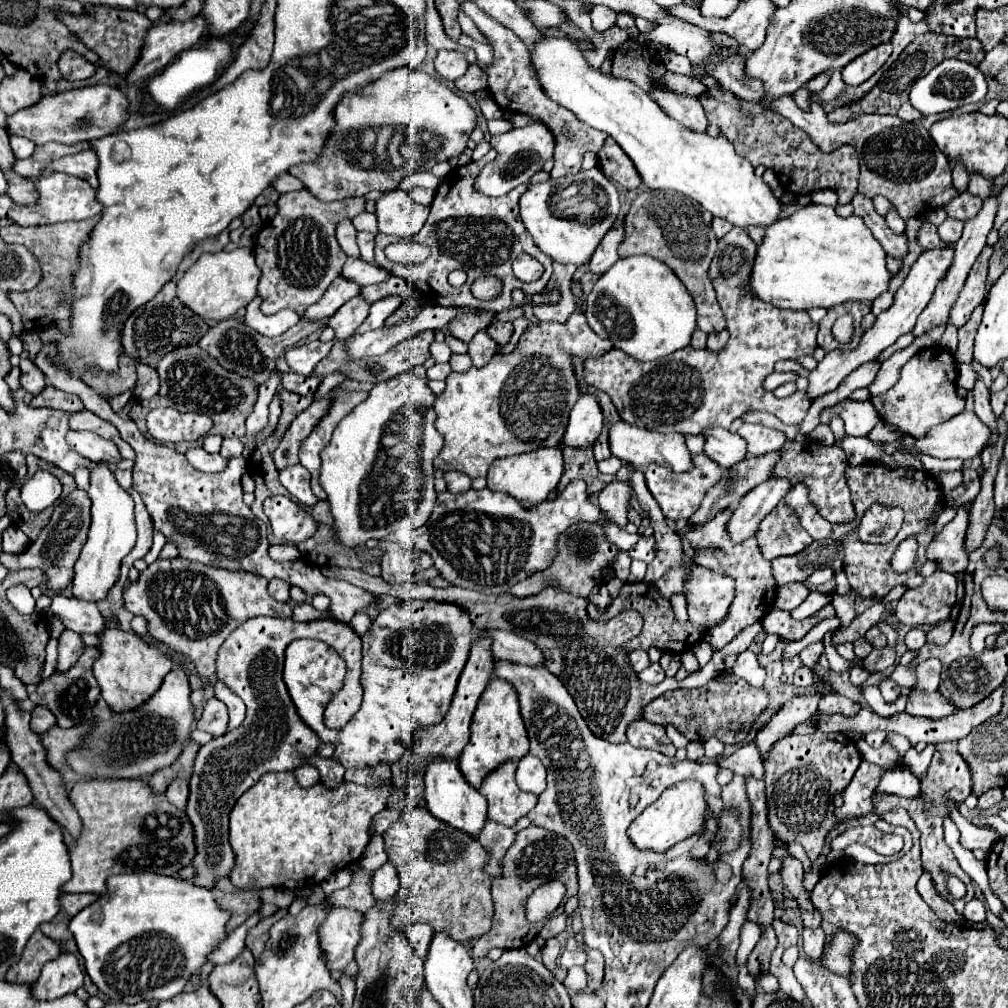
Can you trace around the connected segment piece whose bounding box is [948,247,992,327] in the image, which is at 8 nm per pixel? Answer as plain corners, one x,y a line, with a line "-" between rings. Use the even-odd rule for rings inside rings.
984,247
984,251
980,253
980,257
976,259
976,263
972,265
968,279
954,303
954,307
950,309
950,319
948,323
954,327
962,327
968,319
970,313
974,311
974,307
978,307
984,297
986,297
986,275
988,275
988,259
992,255
992,247

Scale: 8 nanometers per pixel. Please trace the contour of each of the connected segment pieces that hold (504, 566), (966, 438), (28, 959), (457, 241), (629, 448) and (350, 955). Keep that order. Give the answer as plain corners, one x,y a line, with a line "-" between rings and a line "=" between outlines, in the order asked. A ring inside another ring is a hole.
572,481
558,497
544,501
532,509
520,507
520,503
516,503
516,499
512,499
510,495
502,495
500,491
470,489
460,495
454,495
450,491
438,493
436,507
434,507
430,519
424,523
424,527
414,531
412,539
414,539
414,547
418,551
426,551
432,557
434,567
440,569
440,573
442,573
442,579
448,579
456,587
480,591
486,595
502,595
502,593
508,593
518,581
538,573
538,571
548,569
552,565
554,557
558,555
558,537
570,525
576,525
582,521
600,525
604,529
606,539
622,551
628,551
628,547
632,547
632,543
636,543
636,539
640,539
638,533
630,535
630,533
626,533
626,529
620,529
620,527
604,521
604,517
600,515
600,509
590,503
584,481
=
960,413
960,415
954,415
952,419
932,427
924,437
920,439
914,439
914,445
912,449
906,449
900,441
892,441
892,443
882,443
882,449
892,455
896,451
902,451
902,453
910,453
910,455
932,455
932,457
942,457
942,459
948,459
948,457
960,457
960,459
972,459
974,455
978,455
982,449
984,449
984,443
988,441
988,427
984,427
980,423
980,419
976,419
974,413
=
40,929
32,935
32,939
28,939
24,953
20,957
20,961
16,961
6,979
10,983
24,983
24,985
32,985
42,971
42,965
56,959
56,955
60,955
60,945
52,939
48,939
=
490,149
480,161
470,161
462,167
452,169
436,189
436,197
424,227
424,245
428,245
432,253
424,261
424,291
420,293
430,295
430,299
438,305
468,305
468,307
486,309
486,311
506,311
506,309
518,307
512,299
514,289
520,289
524,293
524,303
530,303
532,295
544,289
552,275
552,259
544,255
532,243
532,237
522,225
522,219
518,213
518,199
526,191
526,187
516,187
508,195
492,197
492,199
484,195
476,195
476,191
472,191
472,183
476,175
494,157
496,157
496,151
-
520,253
528,253
532,259
544,265
544,273
540,279
524,283
512,273
512,263
-
454,269
464,269
468,273
468,281
460,289
454,289
448,283
448,273
-
484,275
496,275
504,281
502,295
494,301
478,301
468,291
472,281
=
616,421
610,431
608,431
608,445
614,457
618,457
622,463
630,463
634,467
644,469
648,463
660,463
676,473
688,471
692,467
690,461
690,451
686,449
684,435
676,433
660,433
660,431
650,431
650,429
640,429
636,425
630,425
626,421
=
332,911
318,927
318,941
330,971
342,971
354,959
354,947
360,941
362,915
356,911

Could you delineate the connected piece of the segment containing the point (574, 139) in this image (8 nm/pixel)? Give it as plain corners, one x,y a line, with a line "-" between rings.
466,1
464,3
464,13
476,23
476,27
480,29
482,35
486,35
488,43
494,49
494,59
492,65
482,65
480,67
486,71
488,75
488,91
490,97
496,101
496,105
504,111
504,113
524,113
530,115
532,119
544,123
550,133
554,135
554,169
552,169
552,179
558,177
566,177
566,175
574,175
580,171
582,165
582,157
588,151
600,151
600,147
604,145
604,139
608,135
604,135
602,131
596,131
592,127
588,127
586,123
582,123
580,119
576,119
576,115
572,115
570,111
566,111
564,107
560,107
558,103
552,103
538,87
536,77
532,75
532,67
528,67
528,47
506,27
500,27
500,23
492,23
492,19
488,19
488,15
484,15
484,11
480,11
474,3

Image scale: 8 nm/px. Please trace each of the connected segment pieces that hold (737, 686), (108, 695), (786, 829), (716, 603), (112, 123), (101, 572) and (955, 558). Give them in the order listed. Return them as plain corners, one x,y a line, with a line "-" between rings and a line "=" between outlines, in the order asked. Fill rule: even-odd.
720,673
712,681
708,681
704,687
666,691
664,695
660,695
660,699
654,699
644,709
644,719
662,727
674,725
682,735
688,737
688,741
704,743
710,737
716,737
726,745
736,745
748,737
750,725
758,719
758,715
766,707
768,707
766,689
756,689
736,675
-
690,715
694,715
694,719
688,721
-
742,725
746,727
740,731
=
108,625
100,641
100,659
96,659
94,663
94,677
100,683
104,701
114,713
142,707
160,689
164,675
172,669
170,657
160,653
156,647
144,643
138,635
128,633
116,625
=
844,733
788,735
774,743
766,757
766,797
768,821
774,835
786,843
800,843
808,857
816,861
824,847
826,833
838,823
834,817
834,793
842,791
856,773
862,755
=
694,563
692,575
684,585
688,617
692,619
692,623
706,625
706,621
722,619
734,595
736,595
734,579
=
94,85
72,89
56,95
44,95
38,103
16,111
6,119
6,131
10,135
26,137
36,145
64,143
72,145
78,141
94,141
116,133
118,125
128,119
128,99
118,87
=
98,463
96,469
90,473
88,495
92,501
92,523
88,529
88,541
76,561
72,595
86,601
100,601
118,581
120,563
136,543
134,503
132,497
118,485
114,473
106,467
106,463
=
960,507
958,515
930,541
926,549
928,561
938,565
938,571
960,573
966,571
968,555
964,551
964,537
968,529
968,509

